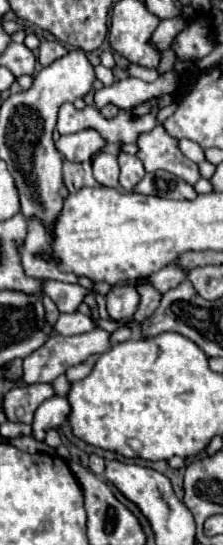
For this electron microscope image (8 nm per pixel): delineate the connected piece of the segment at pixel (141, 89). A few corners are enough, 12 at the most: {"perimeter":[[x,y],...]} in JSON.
{"perimeter":[[123,79],[95,91],[95,107],[131,107],[155,95],[175,93],[179,81]]}

